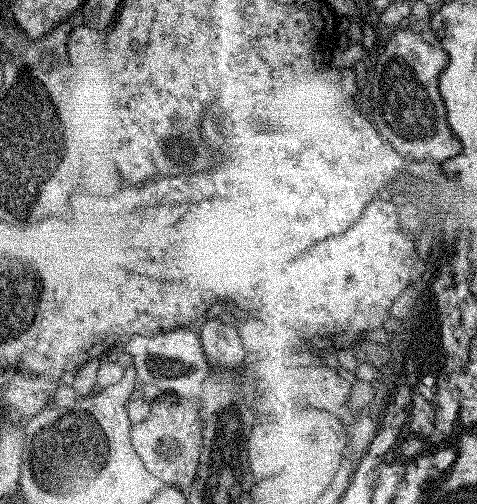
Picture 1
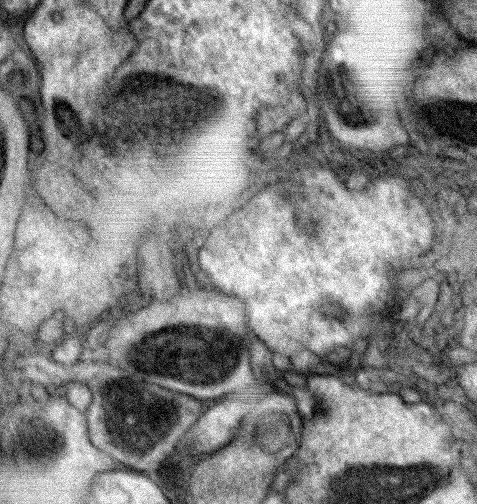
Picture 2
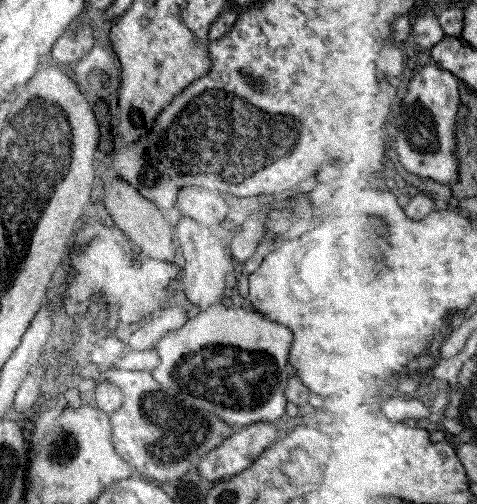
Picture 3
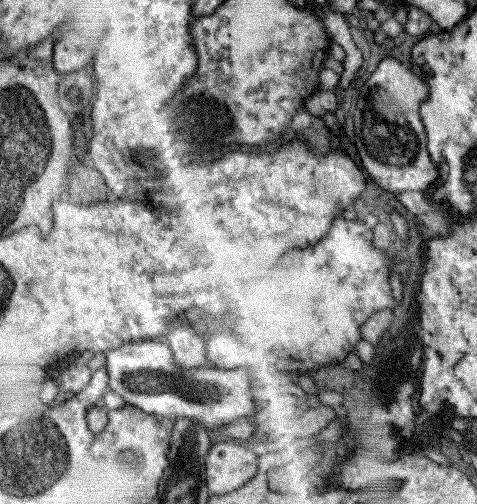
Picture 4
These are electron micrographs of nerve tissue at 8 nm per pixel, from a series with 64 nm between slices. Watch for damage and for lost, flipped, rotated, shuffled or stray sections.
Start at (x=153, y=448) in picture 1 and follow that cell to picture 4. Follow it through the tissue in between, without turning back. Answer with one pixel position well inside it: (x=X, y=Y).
(x=134, y=451)

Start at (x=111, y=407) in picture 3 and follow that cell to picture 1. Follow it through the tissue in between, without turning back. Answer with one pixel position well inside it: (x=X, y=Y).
(x=139, y=410)

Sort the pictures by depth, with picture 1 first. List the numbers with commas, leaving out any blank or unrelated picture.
1, 4, 2, 3

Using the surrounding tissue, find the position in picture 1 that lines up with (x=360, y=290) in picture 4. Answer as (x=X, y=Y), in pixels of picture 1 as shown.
(x=394, y=267)

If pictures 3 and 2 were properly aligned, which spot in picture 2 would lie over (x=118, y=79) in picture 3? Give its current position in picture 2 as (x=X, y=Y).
(x=39, y=76)

